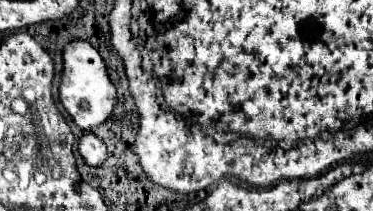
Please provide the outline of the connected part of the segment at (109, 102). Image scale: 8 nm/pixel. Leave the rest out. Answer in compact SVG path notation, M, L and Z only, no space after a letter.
M86 40L68 42L62 50L62 58L64 58L64 70L62 70L60 82L58 82L60 102L66 108L66 112L74 118L74 122L84 132L88 132L90 128L102 124L112 114L114 102L116 102L116 88L108 80L106 66L104 66L98 50L90 42L86 42Z

